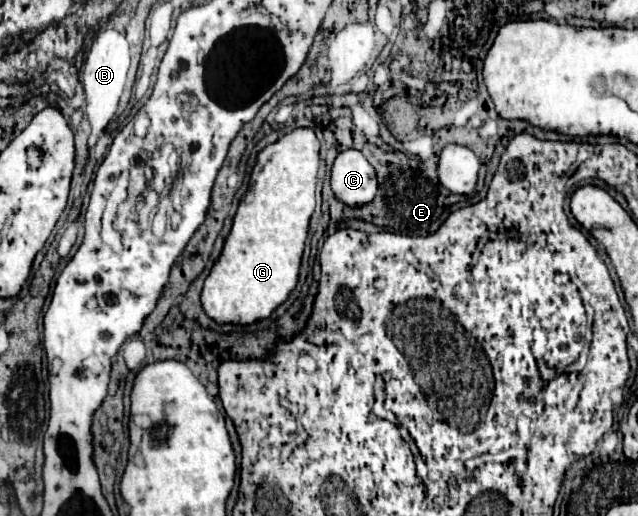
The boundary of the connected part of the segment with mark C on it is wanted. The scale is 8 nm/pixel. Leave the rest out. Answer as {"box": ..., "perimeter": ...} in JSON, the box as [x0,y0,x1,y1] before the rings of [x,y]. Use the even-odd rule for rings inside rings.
{"box":[331,149,377,207],"perimeter":[[[349,149],[337,155],[331,169],[331,189],[349,207],[361,207],[373,201],[377,193],[375,169],[361,151]]]}

